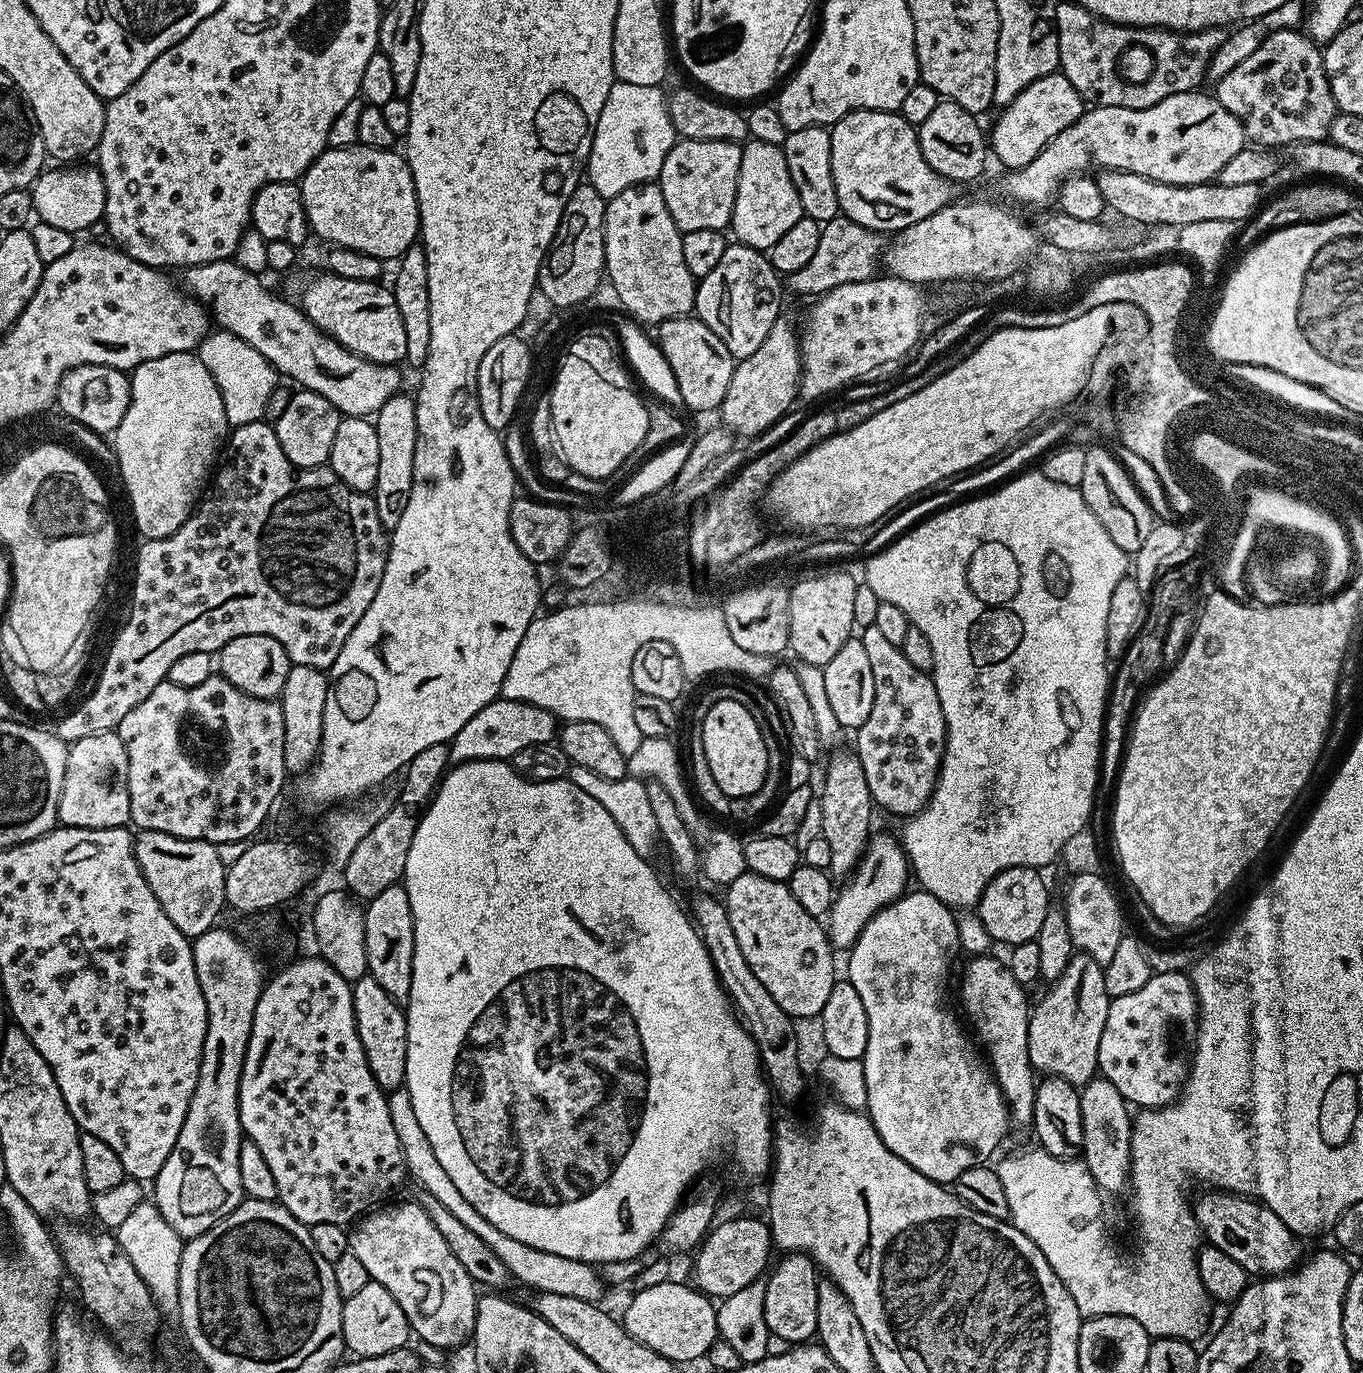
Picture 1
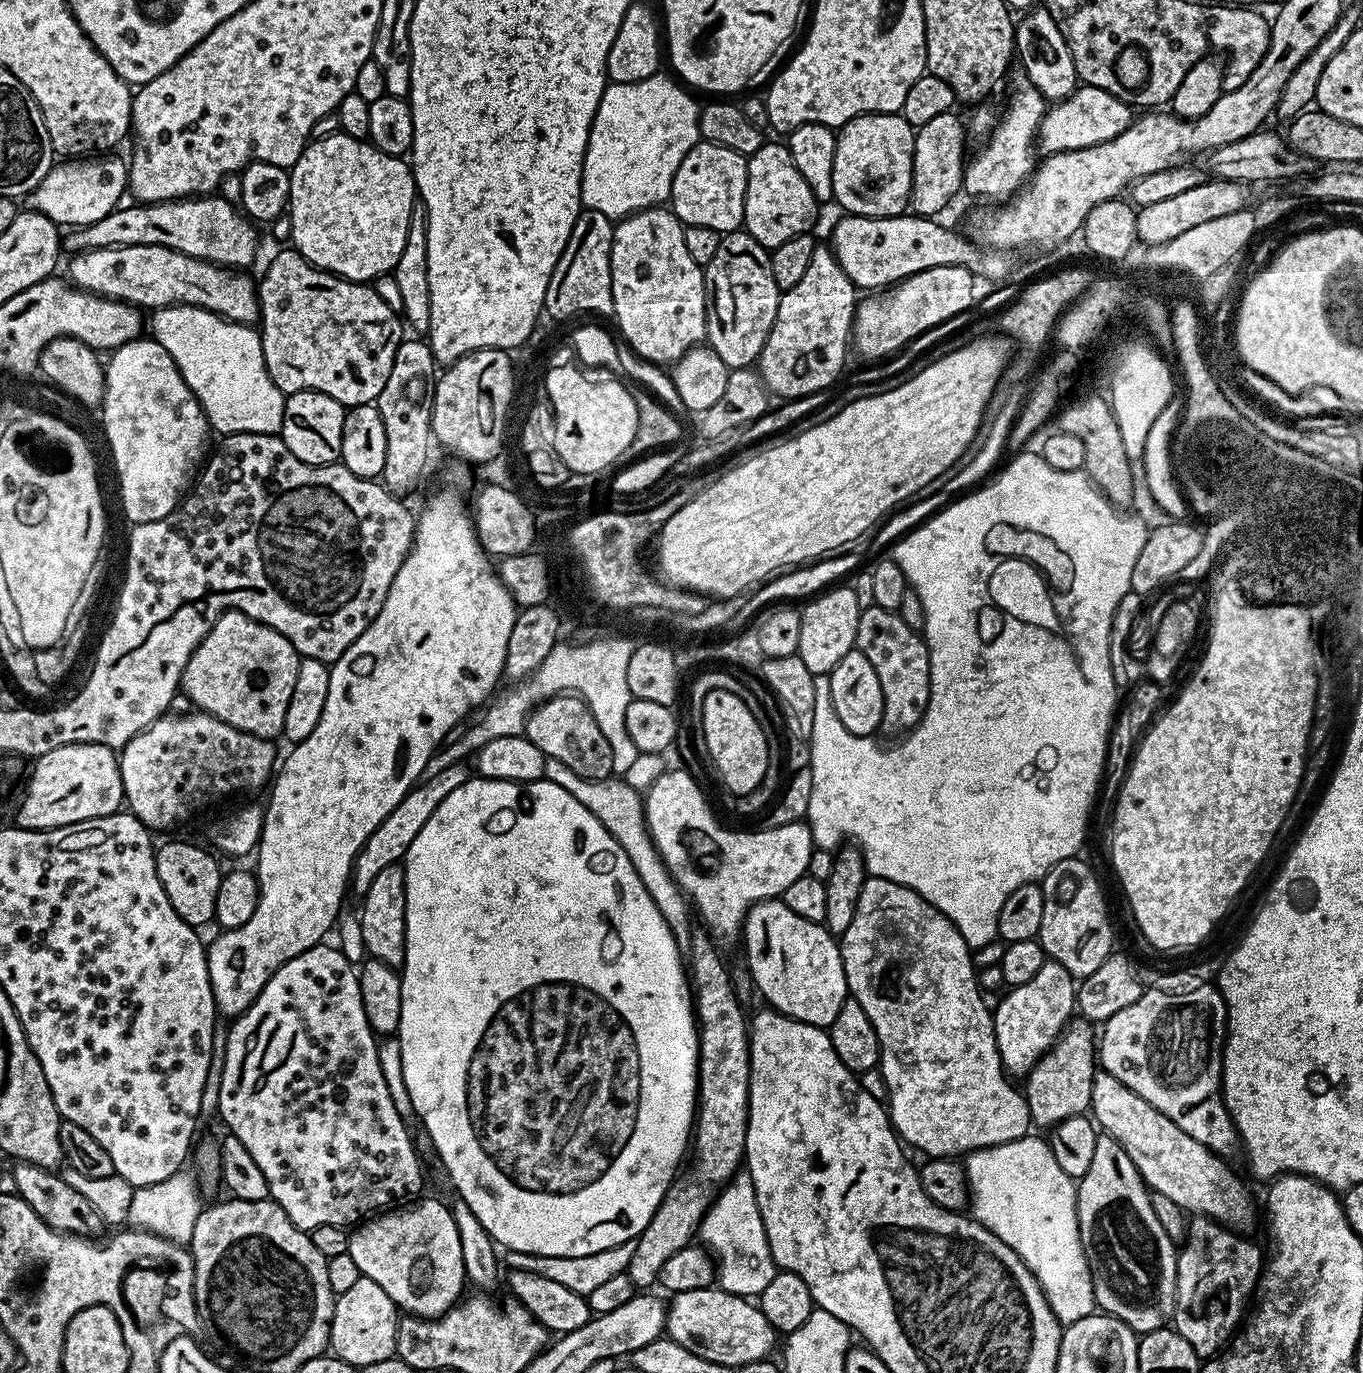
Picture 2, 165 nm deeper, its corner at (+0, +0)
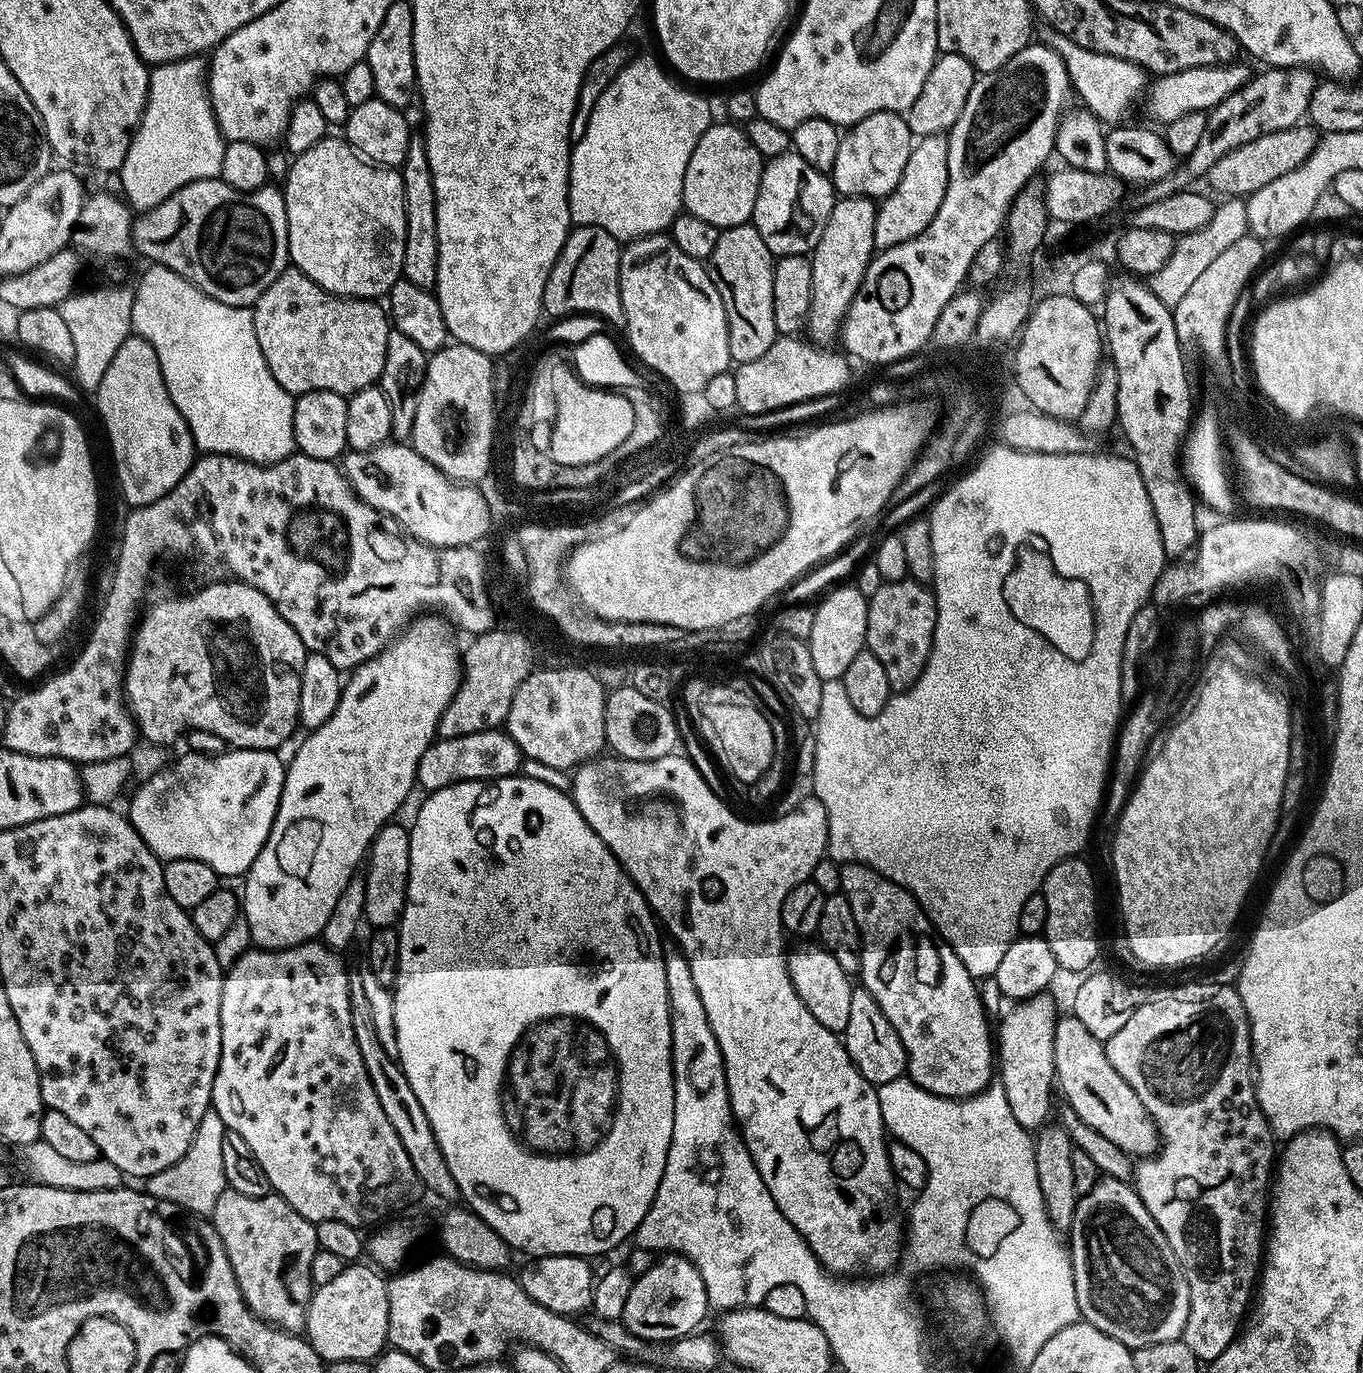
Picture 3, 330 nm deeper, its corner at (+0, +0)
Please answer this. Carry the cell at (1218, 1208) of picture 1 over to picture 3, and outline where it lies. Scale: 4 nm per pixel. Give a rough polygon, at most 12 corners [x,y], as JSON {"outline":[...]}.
{"outline":[[1071,1014],[1054,1030],[1056,1084],[1098,1134],[1133,1158],[1160,1134]]}

